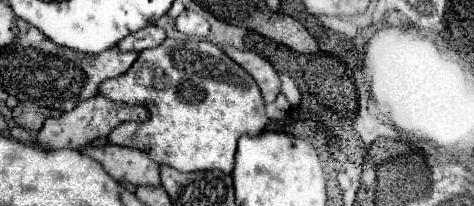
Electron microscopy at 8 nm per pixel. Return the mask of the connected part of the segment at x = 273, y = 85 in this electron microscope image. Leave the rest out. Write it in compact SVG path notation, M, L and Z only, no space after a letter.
M231 45L223 47L223 51L227 57L231 57L237 65L241 65L255 79L255 83L259 85L259 89L265 97L265 103L273 103L275 97L279 95L279 77L275 73L273 65L269 61L265 61L261 55L257 55L255 51L241 51Z

